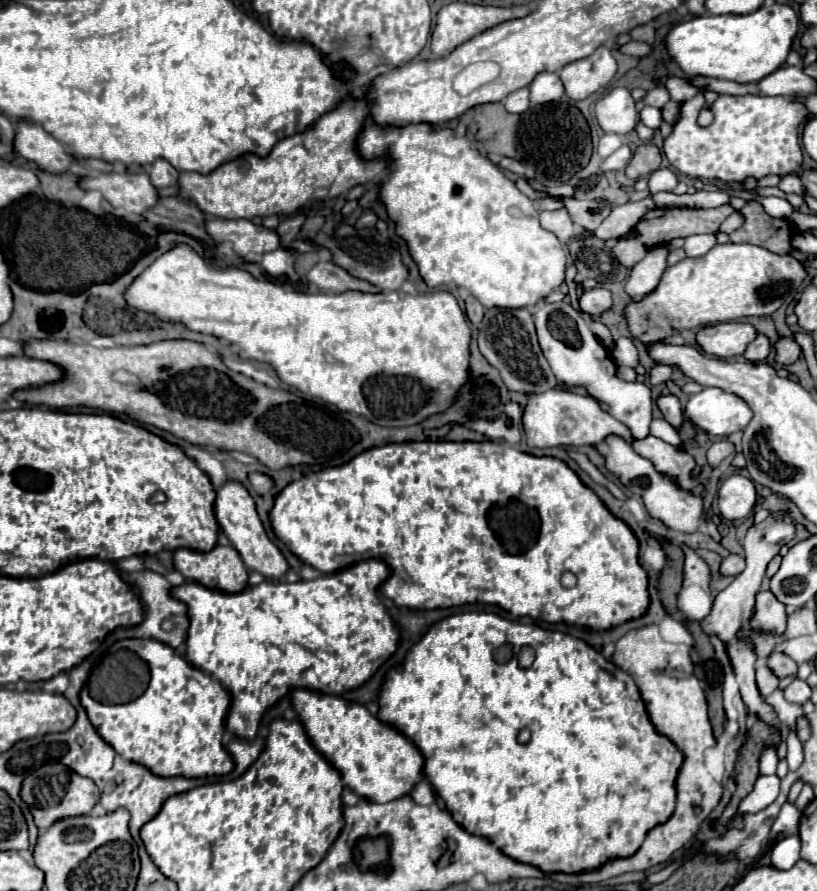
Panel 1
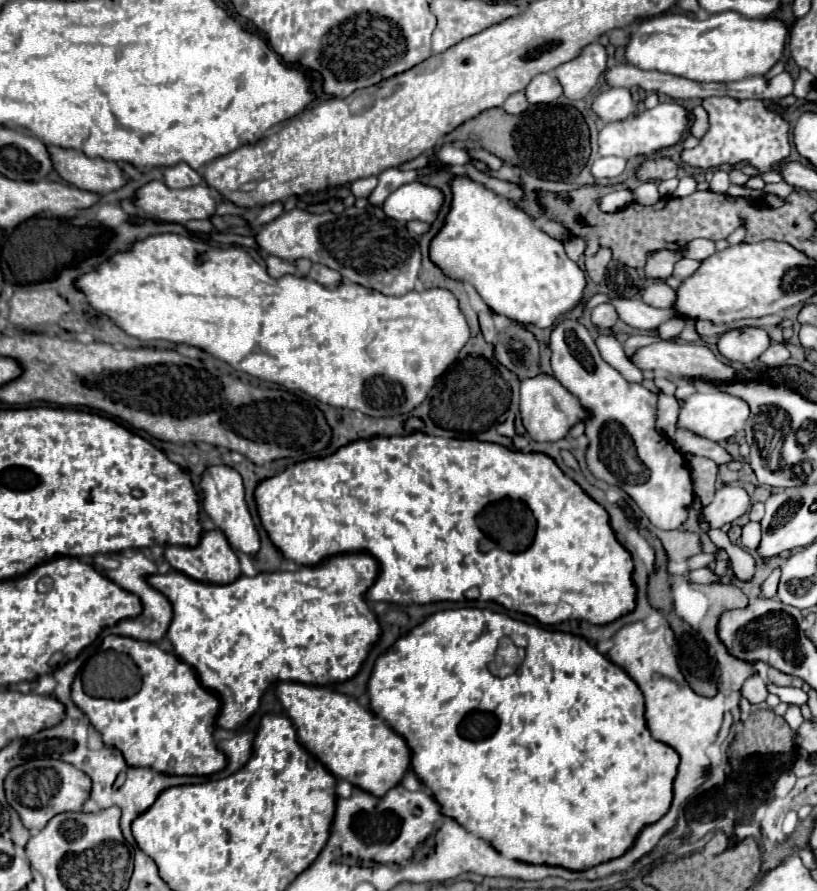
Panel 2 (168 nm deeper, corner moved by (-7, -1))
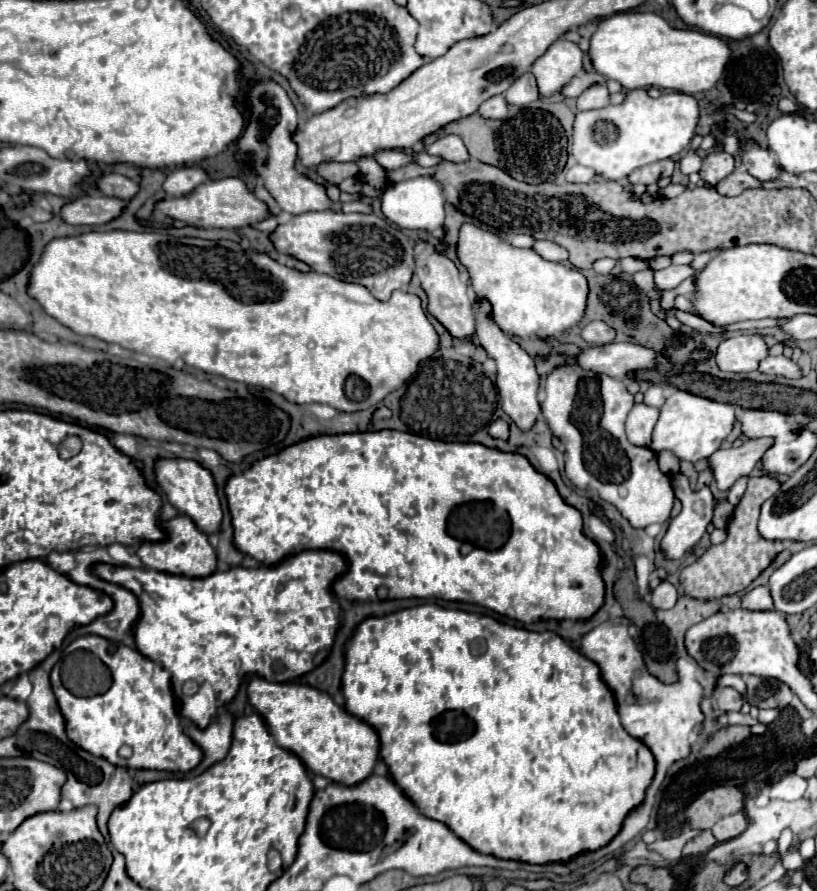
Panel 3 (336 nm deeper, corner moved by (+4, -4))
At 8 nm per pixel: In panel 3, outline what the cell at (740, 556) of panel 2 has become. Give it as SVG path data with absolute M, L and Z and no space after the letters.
M758 586L758 592L746 592L742 596L742 608L746 610L772 610L772 598L768 586Z

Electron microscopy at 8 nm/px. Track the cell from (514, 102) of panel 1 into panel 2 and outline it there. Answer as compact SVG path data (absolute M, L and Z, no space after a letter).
M515 93L515 95L511 95L509 99L507 99L507 103L503 103L503 109L507 111L507 113L511 113L511 115L517 115L517 113L523 113L525 109L527 109L527 99L525 99L525 93Z

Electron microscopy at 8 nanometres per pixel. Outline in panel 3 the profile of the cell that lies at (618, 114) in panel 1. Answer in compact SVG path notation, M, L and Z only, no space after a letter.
M604 84L590 86L584 94L578 96L578 110L598 110L610 104L610 92Z

